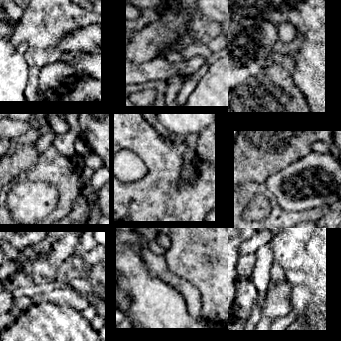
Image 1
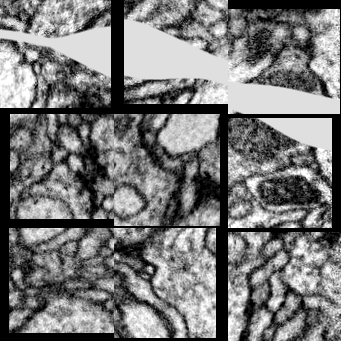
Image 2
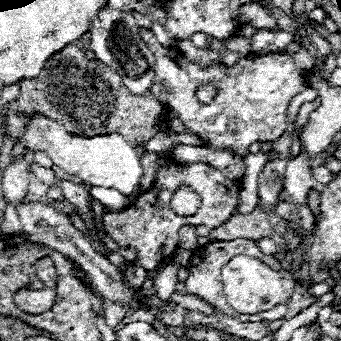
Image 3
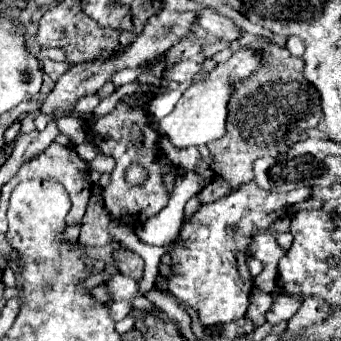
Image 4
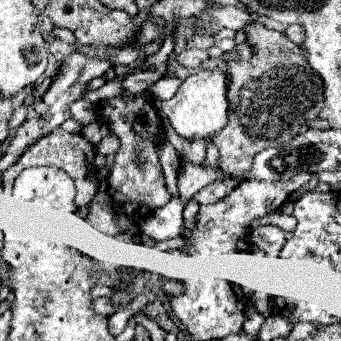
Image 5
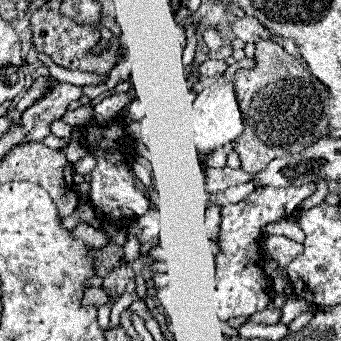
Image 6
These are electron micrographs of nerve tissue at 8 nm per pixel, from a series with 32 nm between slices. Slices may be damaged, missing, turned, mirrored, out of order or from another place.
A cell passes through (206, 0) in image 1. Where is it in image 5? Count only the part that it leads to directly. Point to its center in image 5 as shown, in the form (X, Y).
(234, 19)

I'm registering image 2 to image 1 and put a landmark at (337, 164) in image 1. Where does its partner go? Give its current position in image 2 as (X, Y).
(318, 175)

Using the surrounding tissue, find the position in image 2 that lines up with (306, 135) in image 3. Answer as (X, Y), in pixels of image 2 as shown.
(145, 315)

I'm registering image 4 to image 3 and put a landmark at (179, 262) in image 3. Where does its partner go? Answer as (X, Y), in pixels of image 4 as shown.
(81, 148)

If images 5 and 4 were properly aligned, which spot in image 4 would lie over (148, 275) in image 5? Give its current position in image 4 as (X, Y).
(151, 264)

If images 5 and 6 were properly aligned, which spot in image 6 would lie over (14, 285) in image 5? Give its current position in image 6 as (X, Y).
(4, 274)

